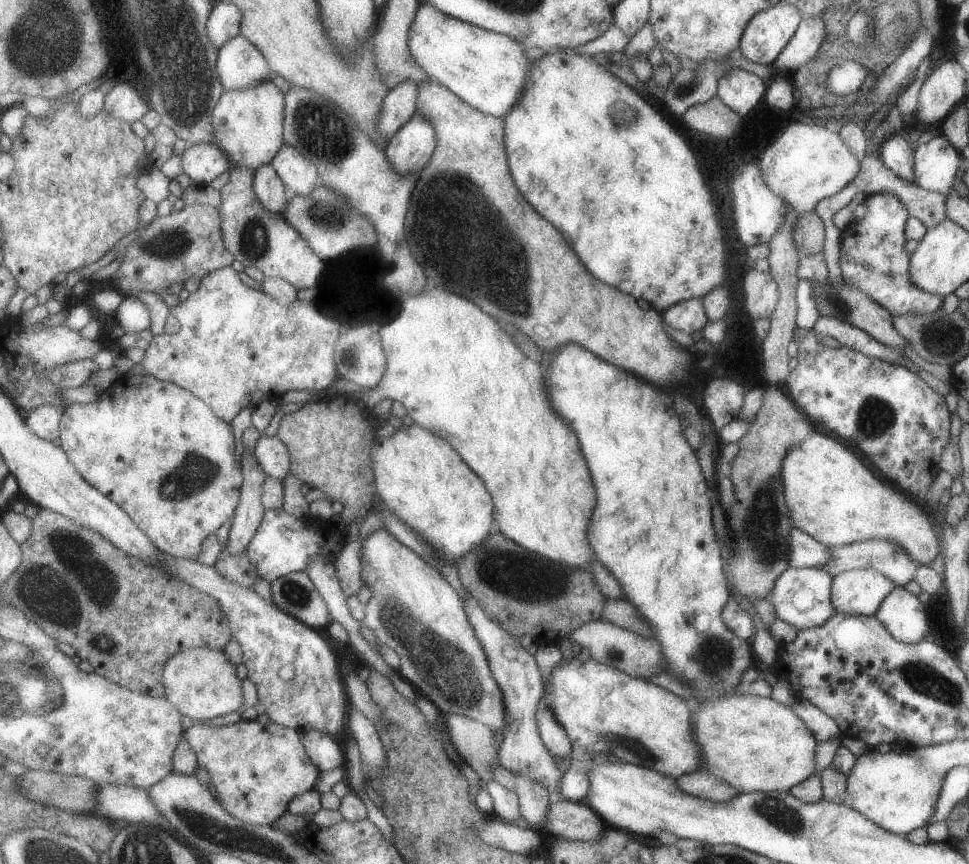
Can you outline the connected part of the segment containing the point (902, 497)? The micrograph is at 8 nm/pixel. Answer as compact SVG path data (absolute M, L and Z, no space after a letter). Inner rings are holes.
M812 432L805 439L802 439L796 446L793 446L788 452L787 455L783 458L781 466L781 479L783 480L783 493L784 500L787 502L790 516L793 522L793 526L799 528L809 534L812 538L815 538L818 542L825 544L828 548L836 545L845 545L848 543L870 540L873 538L881 539L890 539L891 541L896 541L899 545L902 545L907 551L908 554L917 562L917 565L928 565L936 558L940 557L939 551L941 550L942 544L939 543L938 538L936 537L936 532L934 531L933 526L933 517L927 513L927 508L924 504L908 500L906 494L898 493L898 490L886 482L884 478L880 478L876 474L876 470L866 468L864 460L860 456L856 456L850 448L846 448L838 438L834 436L828 436L828 434L822 434L822 432Z

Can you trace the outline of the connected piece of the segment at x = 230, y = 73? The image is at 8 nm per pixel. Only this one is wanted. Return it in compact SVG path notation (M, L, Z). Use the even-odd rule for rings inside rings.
M243 34L219 54L219 71L228 91L253 89L277 75L269 58Z

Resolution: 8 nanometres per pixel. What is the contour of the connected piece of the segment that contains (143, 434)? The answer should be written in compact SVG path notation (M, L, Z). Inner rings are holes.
M150 373L144 375L124 375L114 384L104 390L100 396L102 400L95 403L74 403L66 408L63 418L61 440L62 446L76 463L81 473L104 494L113 498L120 506L126 508L130 516L141 526L150 538L161 548L162 551L189 559L199 561L199 556L203 551L204 541L212 537L215 532L219 532L227 522L232 521L237 515L237 510L241 504L243 488L245 485L245 472L243 460L238 462L236 450L238 450L238 440L234 434L234 428L229 422L222 420L216 411L203 398L194 394L191 390L178 383L163 381L161 378Z

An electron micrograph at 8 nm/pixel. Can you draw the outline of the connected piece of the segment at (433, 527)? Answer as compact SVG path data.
M414 423L374 444L378 494L384 504L420 531L455 563L498 529L497 502L485 479L445 438Z

